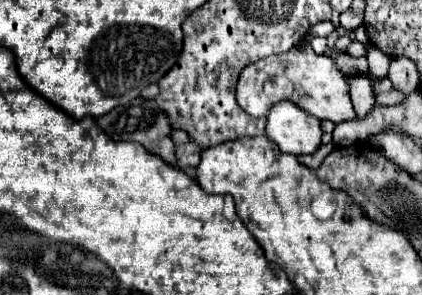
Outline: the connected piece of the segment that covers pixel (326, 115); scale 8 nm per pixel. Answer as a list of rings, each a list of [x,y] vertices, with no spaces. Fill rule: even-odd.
[[[300,43],[300,45],[294,45],[288,53],[270,55],[256,63],[250,63],[240,73],[236,99],[238,99],[238,105],[250,117],[266,117],[274,103],[282,99],[290,99],[318,119],[330,119],[332,123],[358,119],[350,101],[346,77],[338,71],[334,59],[326,55],[316,55],[310,43]]]

